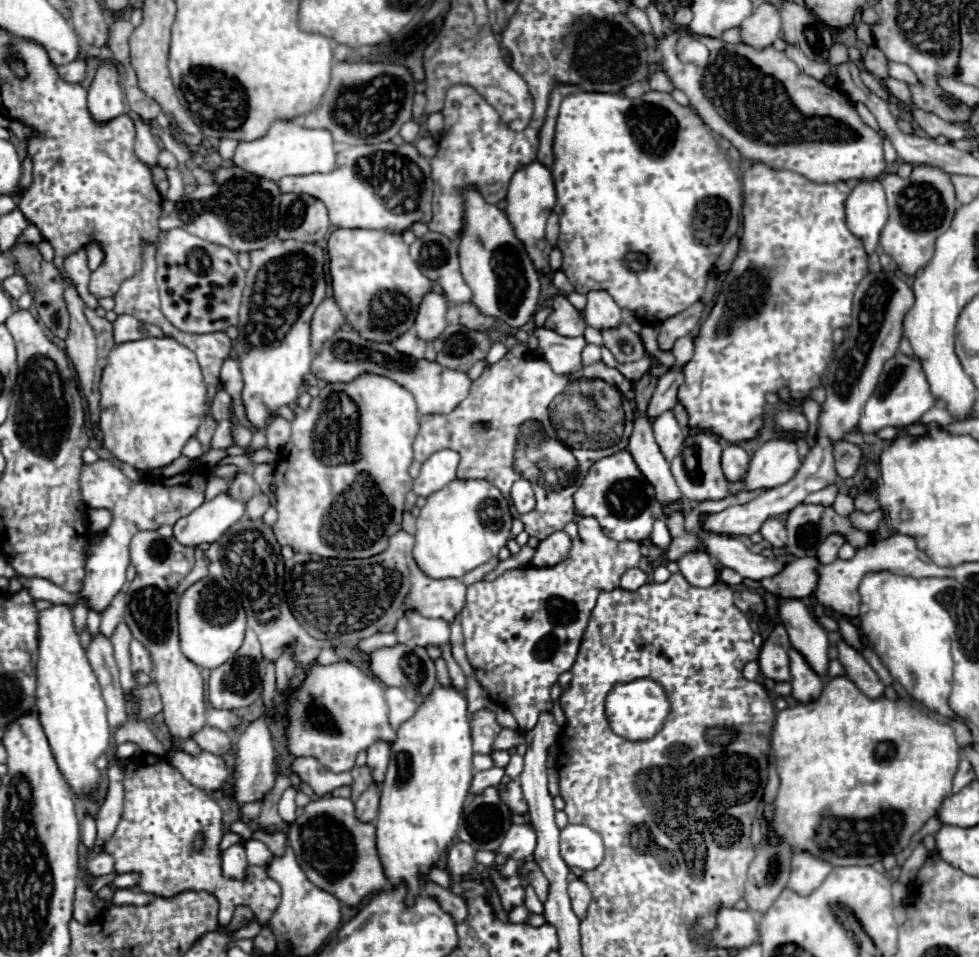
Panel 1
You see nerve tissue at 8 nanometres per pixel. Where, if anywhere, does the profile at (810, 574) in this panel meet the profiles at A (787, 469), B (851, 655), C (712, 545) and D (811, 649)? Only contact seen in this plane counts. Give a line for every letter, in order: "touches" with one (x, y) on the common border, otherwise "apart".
A: apart
B: apart
C: touches (774, 575)
D: touches (790, 597)

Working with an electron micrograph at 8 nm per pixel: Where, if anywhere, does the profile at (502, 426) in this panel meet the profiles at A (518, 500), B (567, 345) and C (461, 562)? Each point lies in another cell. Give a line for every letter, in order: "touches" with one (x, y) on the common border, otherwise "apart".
A: touches (512, 485)
B: touches (549, 366)
C: touches (481, 479)

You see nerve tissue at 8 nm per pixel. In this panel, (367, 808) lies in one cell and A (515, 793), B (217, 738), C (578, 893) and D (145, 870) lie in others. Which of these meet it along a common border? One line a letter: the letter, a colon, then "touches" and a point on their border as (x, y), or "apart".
A: apart
B: apart
C: apart
D: apart

